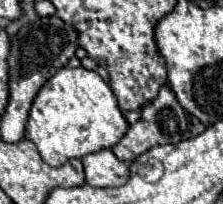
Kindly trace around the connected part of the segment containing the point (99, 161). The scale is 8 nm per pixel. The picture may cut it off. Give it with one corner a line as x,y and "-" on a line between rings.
108,148
84,156
82,164
84,164
84,174
86,174
86,184
96,186
96,188
122,186
130,176
128,166
120,162
114,156
114,152

